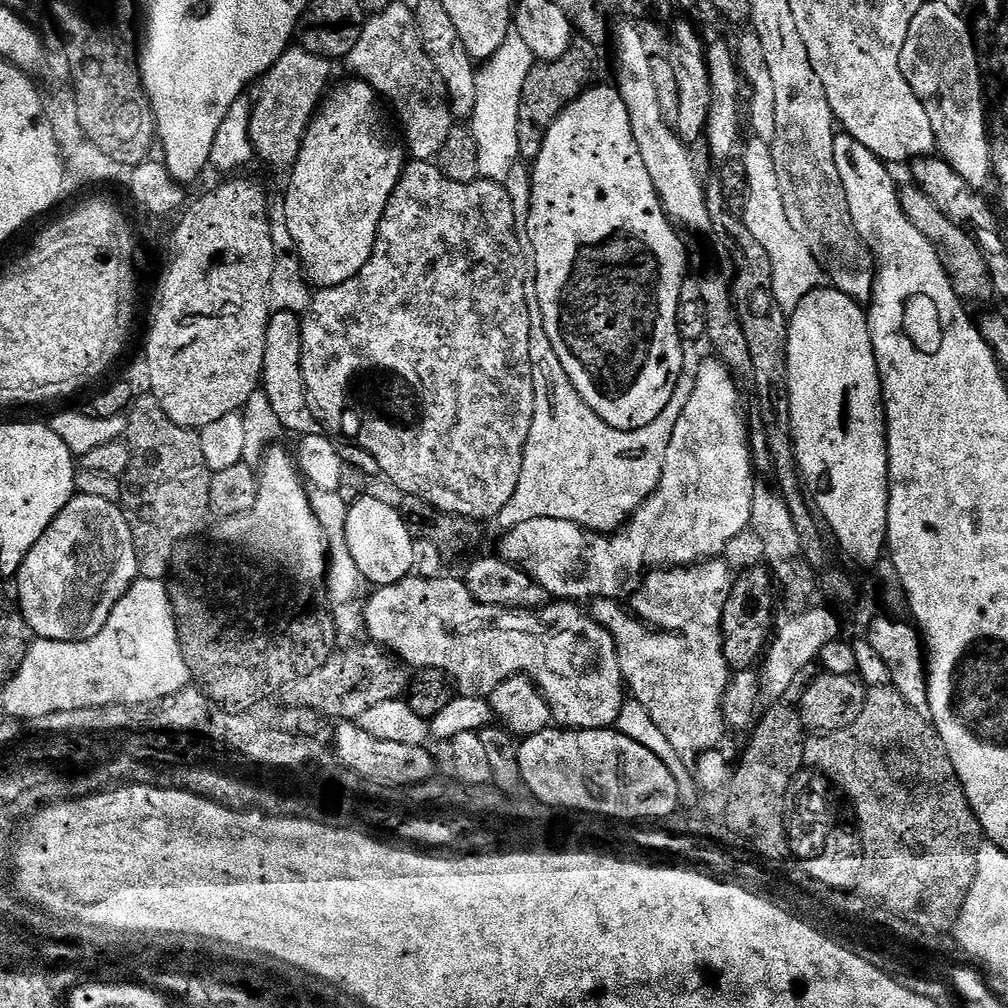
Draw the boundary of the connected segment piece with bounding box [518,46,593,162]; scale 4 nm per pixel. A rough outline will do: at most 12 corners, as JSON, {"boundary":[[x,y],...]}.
{"boundary":[[577,46],[533,63],[518,106],[521,161],[593,83]]}

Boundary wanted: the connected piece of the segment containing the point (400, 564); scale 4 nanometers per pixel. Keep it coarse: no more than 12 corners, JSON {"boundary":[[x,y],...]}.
{"boundary":[[369,494],[348,506],[358,570],[385,588],[413,575],[417,541],[399,507]]}

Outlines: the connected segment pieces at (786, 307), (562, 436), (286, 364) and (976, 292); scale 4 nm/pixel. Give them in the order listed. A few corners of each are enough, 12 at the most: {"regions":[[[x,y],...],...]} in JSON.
{"regions":[[[749,139],[744,225],[766,250],[785,314],[821,287],[786,218],[769,141]],[[530,326],[534,422],[498,524],[611,534],[662,478],[692,393],[627,432]],[[273,311],[262,390],[285,433],[313,431],[302,320]],[[903,185],[904,217],[936,248],[961,300],[996,296],[988,258],[923,190]]]}

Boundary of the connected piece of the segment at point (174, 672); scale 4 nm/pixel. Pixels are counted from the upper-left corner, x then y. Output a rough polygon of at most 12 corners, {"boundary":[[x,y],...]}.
{"boundary":[[164,580],[82,642],[37,639],[4,688],[35,722],[189,687]]}

